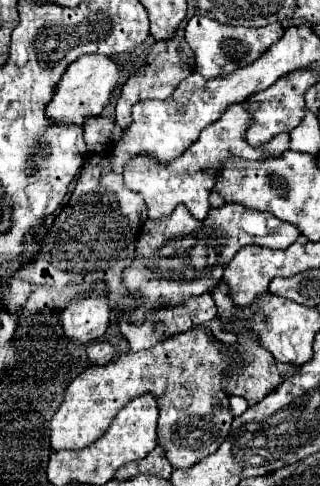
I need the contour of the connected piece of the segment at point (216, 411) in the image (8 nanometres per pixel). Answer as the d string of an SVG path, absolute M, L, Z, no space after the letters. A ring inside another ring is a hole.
M205 326L173 334L153 348L127 352L105 366L89 366L65 390L63 402L51 420L51 448L77 450L93 444L111 424L115 412L131 396L155 392L159 402L159 444L173 468L189 468L209 456L227 438L233 414L229 394L221 388L227 372L241 368L243 356L237 350L225 350Z

